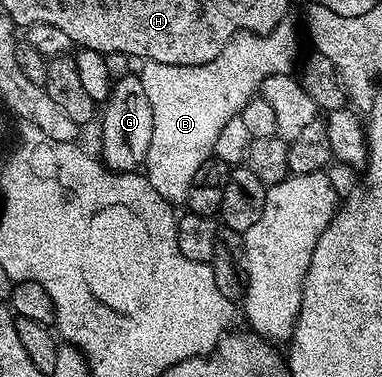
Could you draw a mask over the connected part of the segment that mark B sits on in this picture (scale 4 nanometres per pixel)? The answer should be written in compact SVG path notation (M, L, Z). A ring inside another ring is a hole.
M283 21L277 23L267 35L256 35L253 33L233 35L222 52L212 61L208 61L204 65L181 67L180 65L166 65L164 63L152 63L149 61L141 64L140 74L142 76L142 84L144 85L144 94L148 97L148 101L152 105L152 145L148 145L148 157L144 164L144 174L146 180L152 185L152 189L156 189L156 193L160 193L160 197L164 197L164 201L168 201L171 205L185 204L186 194L192 185L192 177L196 177L196 169L200 169L200 165L204 165L204 161L211 159L214 154L216 137L220 137L220 129L224 129L224 125L228 125L228 121L232 121L234 115L241 115L244 105L248 105L248 101L259 94L262 83L268 77L291 74L292 68L290 68L290 66L294 63L294 54L296 54L297 51L298 31L290 24L290 21Z

